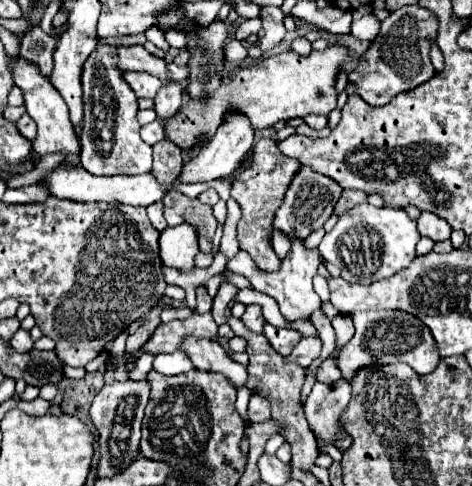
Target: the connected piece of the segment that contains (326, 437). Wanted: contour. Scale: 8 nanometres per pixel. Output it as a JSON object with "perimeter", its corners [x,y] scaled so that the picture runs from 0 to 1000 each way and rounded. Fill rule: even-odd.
{"perimeter":[[[731,778],[710,790],[672,786],[646,827],[646,860],[667,889],[672,909],[706,914],[706,897],[735,897],[722,881],[722,856],[739,831],[744,794]]]}

